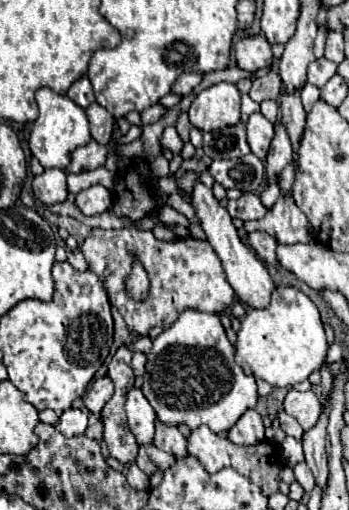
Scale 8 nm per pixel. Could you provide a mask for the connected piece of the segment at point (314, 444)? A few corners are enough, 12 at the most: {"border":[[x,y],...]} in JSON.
{"border":[[328,408],[304,434],[306,464],[322,490],[328,486],[324,448]]}

